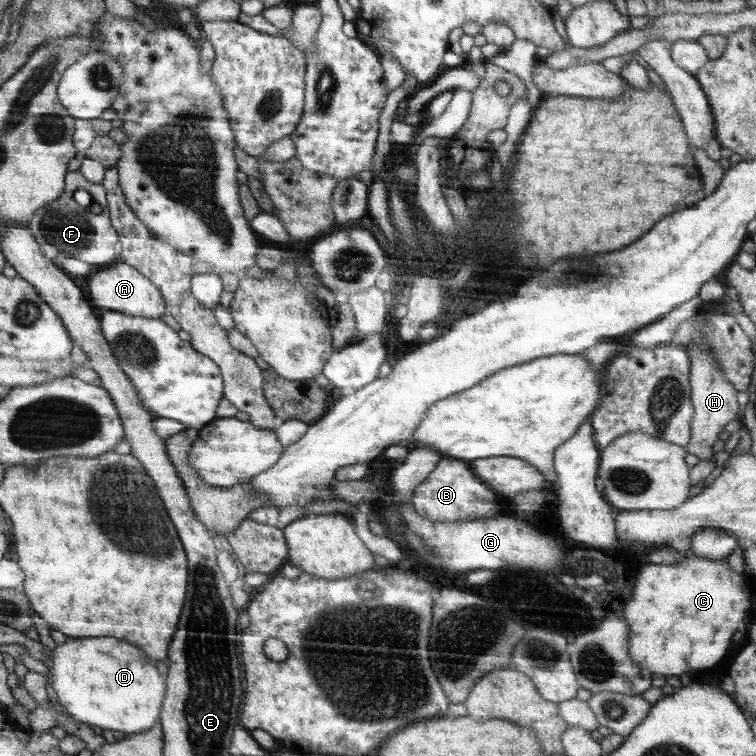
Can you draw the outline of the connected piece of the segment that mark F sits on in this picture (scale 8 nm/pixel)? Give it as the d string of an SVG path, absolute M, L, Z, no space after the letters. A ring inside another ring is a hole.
M79 171L70 172L66 176L66 192L53 203L46 204L36 211L26 224L36 239L40 242L41 252L50 260L60 260L63 256L69 256L97 266L98 264L110 264L118 260L123 248L118 244L118 232L114 230L108 211L108 193L101 183L95 183ZM77 190L85 190L92 196L92 202L99 204L102 213L94 214L90 208L83 208L73 198Z

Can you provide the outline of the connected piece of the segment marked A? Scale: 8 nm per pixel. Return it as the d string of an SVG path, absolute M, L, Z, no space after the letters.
M121 261L110 268L96 270L88 278L88 294L90 294L90 300L94 306L129 313L130 316L160 318L167 310L161 289L149 278L146 278L140 270L136 270L132 265L124 264Z

